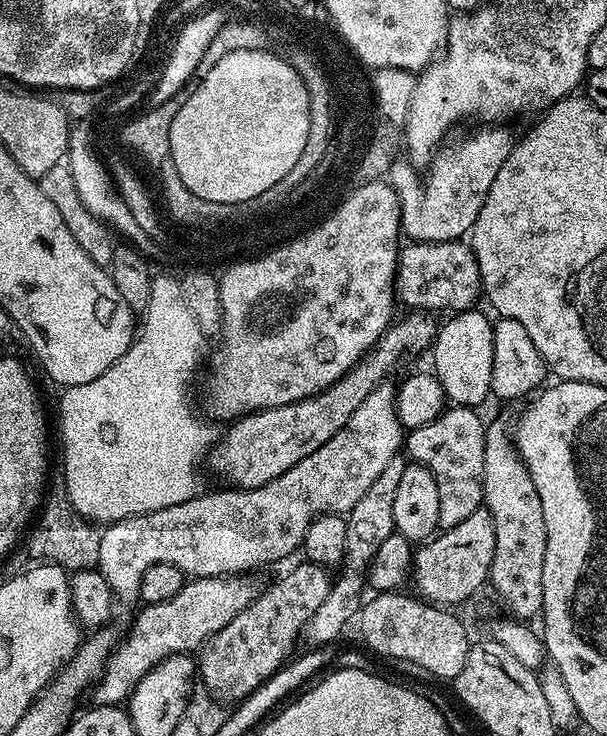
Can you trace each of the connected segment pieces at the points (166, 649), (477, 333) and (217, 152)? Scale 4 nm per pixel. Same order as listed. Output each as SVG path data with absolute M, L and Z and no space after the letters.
M198 576L185 582L174 598L166 598L166 602L157 604L144 604L132 629L125 636L123 633L98 683L91 689L91 703L96 706L123 705L140 679L167 656L192 654L203 648L211 636L232 619L238 618L238 614L242 614L242 610L246 610L246 606L250 606L250 602L258 599L264 591L265 581L260 581L256 576Z
M477 310L449 315L448 321L439 325L436 339L431 345L431 371L438 378L445 397L453 405L462 408L479 409L484 399L492 396L492 375L494 374L493 321L487 320Z
M241 46L232 53L226 54L224 58L212 70L206 78L200 80L198 90L192 95L192 100L184 103L184 112L175 115L174 122L170 125L170 150L169 154L174 162L178 175L190 193L196 194L198 198L212 203L244 203L248 199L256 198L272 186L278 185L286 174L290 174L294 164L302 155L302 150L307 144L307 135L310 134L310 102L306 86L299 76L295 66L289 63L283 56L275 56L272 52L263 52L260 48L247 48Z

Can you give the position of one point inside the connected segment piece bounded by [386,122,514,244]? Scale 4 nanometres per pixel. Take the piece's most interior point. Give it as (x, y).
(445, 207)

